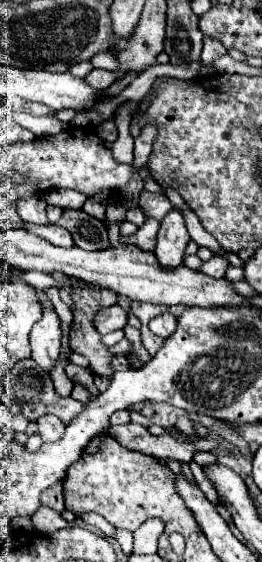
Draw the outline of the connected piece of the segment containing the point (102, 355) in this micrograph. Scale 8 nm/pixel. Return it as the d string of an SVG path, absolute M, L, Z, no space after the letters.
M73 285L73 325L71 325L71 349L89 359L89 369L97 375L113 375L111 353L101 345L101 335L93 327L93 315L101 307L117 303L113 291L95 289L87 285Z

